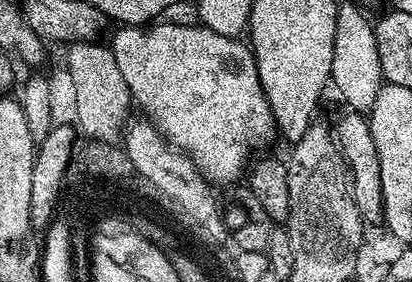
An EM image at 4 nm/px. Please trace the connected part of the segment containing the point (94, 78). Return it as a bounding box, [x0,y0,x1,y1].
[64,42,132,143]

